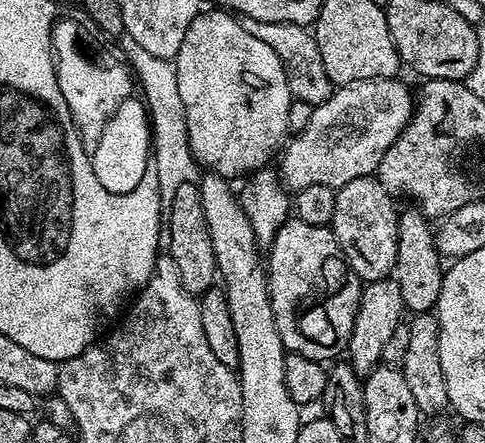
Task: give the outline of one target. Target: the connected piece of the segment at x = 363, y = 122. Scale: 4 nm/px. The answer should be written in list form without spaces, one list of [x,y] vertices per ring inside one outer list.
[[[400,78],[339,85],[332,97],[309,111],[312,113],[304,129],[287,141],[278,167],[284,187],[293,193],[306,190],[306,186],[338,189],[346,186],[346,182],[354,182],[354,178],[372,176],[382,162],[382,154],[390,150],[398,134],[408,125],[413,111],[413,89],[408,89]]]

